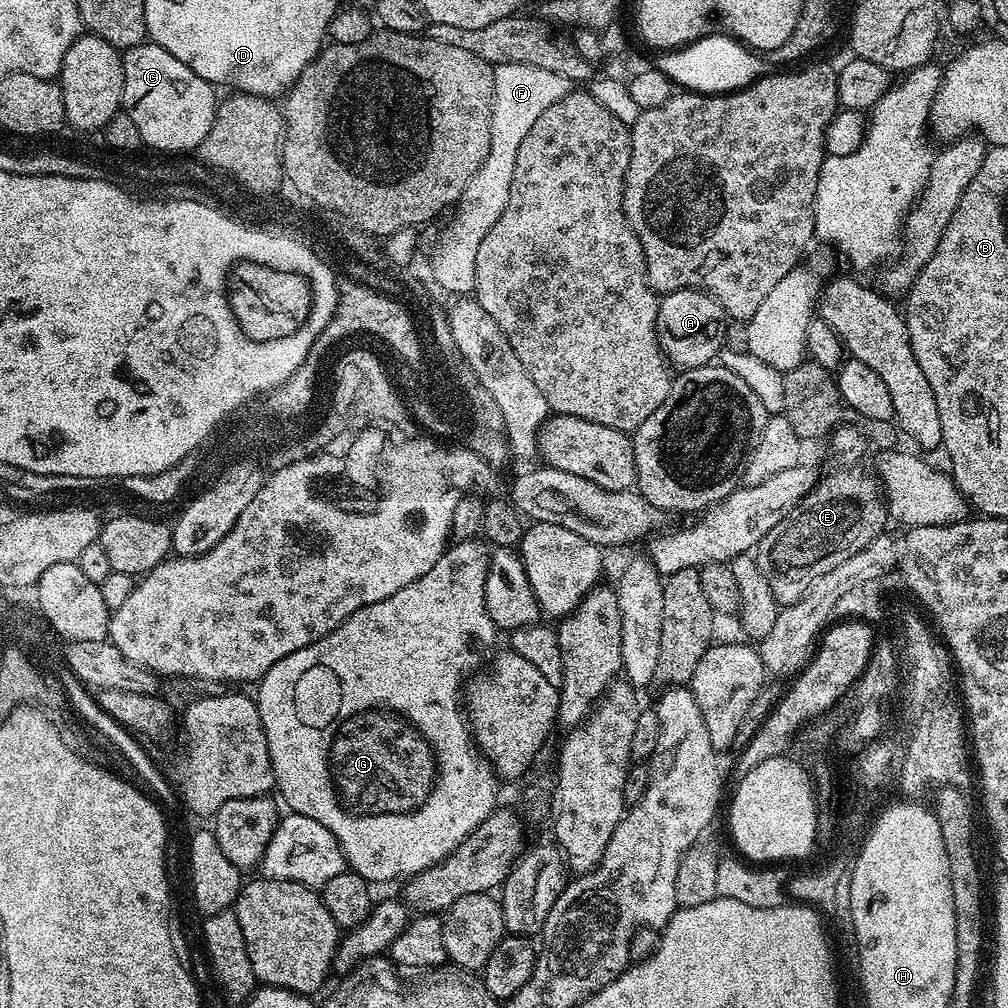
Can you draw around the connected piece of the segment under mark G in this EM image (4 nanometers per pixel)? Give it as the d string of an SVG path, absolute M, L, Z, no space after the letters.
M471 540L455 541L444 549L442 558L438 558L438 562L434 562L434 566L430 566L430 570L426 570L426 574L422 574L415 584L402 586L402 590L398 590L398 594L392 598L382 598L382 602L364 606L362 610L350 614L350 618L343 620L318 642L302 650L294 650L294 654L286 654L286 658L282 658L282 662L274 662L274 666L270 666L270 670L266 670L266 674L255 685L254 699L258 714L262 714L262 726L266 730L266 742L270 746L276 779L275 791L280 792L281 796L279 799L284 799L292 812L314 818L314 822L322 822L322 826L326 826L326 830L338 838L338 846L347 867L373 885L416 876L422 870L442 862L473 830L482 826L482 822L486 822L486 818L490 818L490 814L498 807L496 795L500 792L501 781L492 761L474 747L468 718L462 707L462 689L466 677L483 665L480 663L484 655L486 660L497 647L498 637L498 630L489 621L486 602L482 598L486 590L484 575L488 569L489 553L480 552L477 544Z

